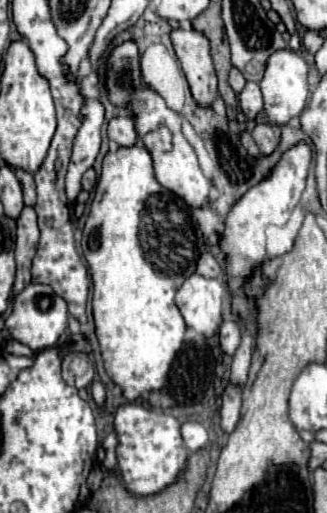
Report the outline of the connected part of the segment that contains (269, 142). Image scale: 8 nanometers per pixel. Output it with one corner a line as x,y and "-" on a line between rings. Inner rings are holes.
256,124
254,130
252,130
252,138
260,146
262,154
272,154
278,148
278,144
280,144
280,138
276,138
274,128
270,130
268,124

